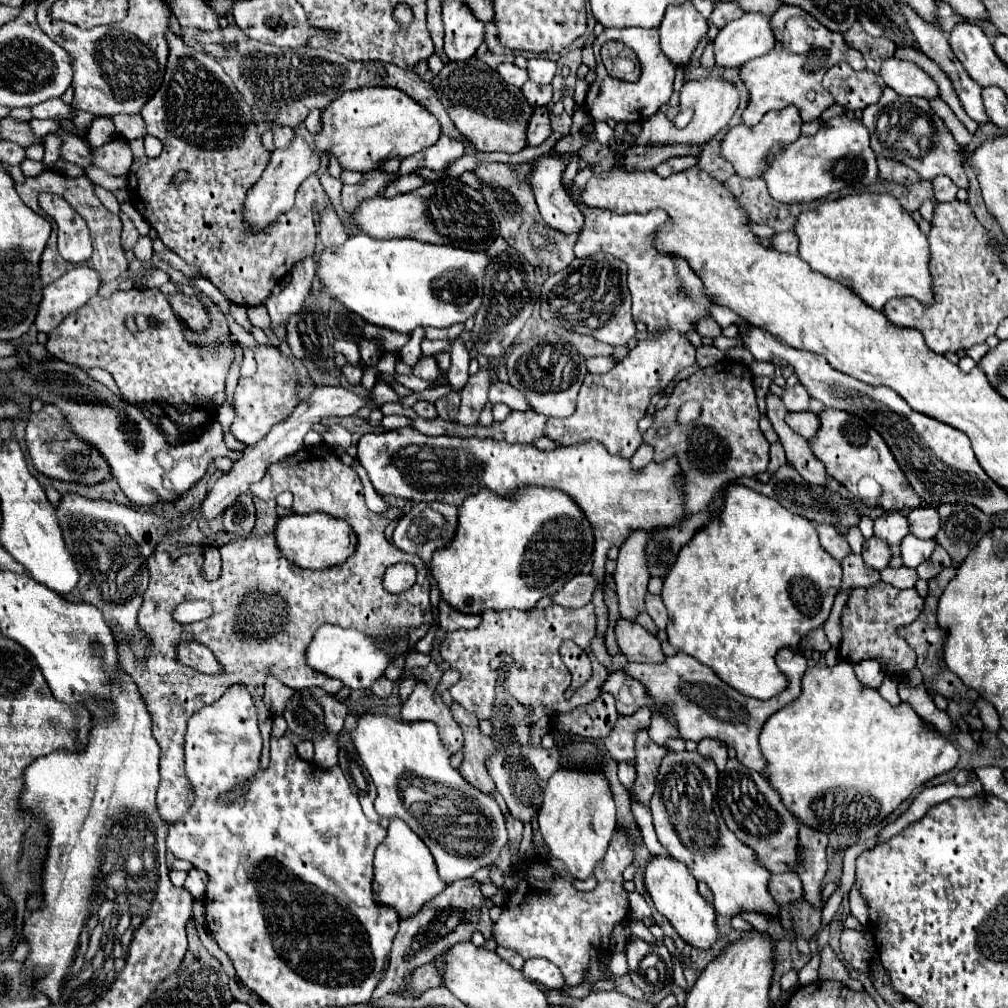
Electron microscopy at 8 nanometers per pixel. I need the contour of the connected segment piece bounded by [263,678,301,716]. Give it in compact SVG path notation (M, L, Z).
M267 678L263 702L265 702L267 710L269 710L273 716L283 716L285 704L287 704L287 700L291 700L291 698L295 696L295 692L301 692L301 690L289 688L289 686L281 684L281 682L275 680L275 678Z

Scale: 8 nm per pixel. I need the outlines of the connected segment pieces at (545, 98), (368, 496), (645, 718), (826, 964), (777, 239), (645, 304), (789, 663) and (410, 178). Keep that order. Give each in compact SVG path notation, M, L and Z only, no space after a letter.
M527 80L527 82L523 84L523 96L527 98L527 102L529 102L533 108L547 106L547 104L551 102L553 88L551 88L551 86L539 86L539 84Z
M357 464L353 465L352 468L357 472L362 481L367 507L372 512L379 514L386 511L389 508L389 505L385 503L381 496L375 491L363 466L361 464Z
M641 708L631 716L619 716L613 732L605 738L605 748L617 762L635 764L635 738L641 728L649 726L649 720L649 708Z
M825 946L821 950L821 966L819 966L819 980L841 980L851 990L863 990L863 986L849 976L843 962L835 956L831 946Z
M781 232L781 234L773 234L771 236L771 248L777 252L785 252L785 254L797 254L797 238L795 232Z
M589 208L585 212L585 228L575 244L575 258L609 252L627 264L633 320L643 322L651 336L637 342L627 358L613 370L605 374L587 374L579 390L575 414L555 422L551 418L547 422L547 438L553 438L563 446L595 440L611 454L631 458L641 446L637 422L645 416L651 396L663 392L683 368L695 364L695 346L689 342L687 332L695 332L697 322L711 316L709 308L717 302L705 294L703 282L691 270L687 260L655 248L655 234L667 222L671 222L671 218L663 210L651 210L649 214L615 214L611 210Z
M779 650L777 652L777 666L783 668L785 676L787 676L787 688L769 698L769 700L755 700L749 696L743 696L741 692L737 692L735 688L731 688L729 684L725 684L723 680L719 680L715 676L715 672L711 672L711 668L699 664L695 658L679 652L675 656L667 656L663 658L663 662L659 664L637 664L637 662L627 662L623 672L629 678L637 678L649 698L653 700L653 704L663 704L669 708L673 724L679 730L679 736L687 742L701 742L703 738L715 738L721 740L727 746L733 746L737 752L737 758L743 766L761 772L765 768L761 750L759 750L759 732L765 724L765 720L775 714L779 708L787 706L789 702L793 702L799 692L801 692L801 678L807 669L807 660L800 651Z
M405 174L405 176L401 176L399 180L395 180L389 188L395 192L395 194L405 194L405 192L411 192L411 190L415 190L415 188L419 188L419 186L423 186L425 184L425 178L421 176L421 174Z

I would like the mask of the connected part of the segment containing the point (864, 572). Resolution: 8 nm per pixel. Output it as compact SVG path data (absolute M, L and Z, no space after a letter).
M849 554L847 558L843 558L841 568L843 568L843 578L841 578L841 588L839 590L845 590L845 588L873 588L881 580L879 572L869 570L863 564L863 558L855 556L855 554Z

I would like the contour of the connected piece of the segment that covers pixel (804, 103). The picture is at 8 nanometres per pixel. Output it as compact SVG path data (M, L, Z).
M781 4L771 16L771 26L777 38L779 38L779 32L783 32L789 18L797 16L799 22L805 22L805 24L799 24L799 52L791 52L791 48L785 42L777 40L771 52L741 66L739 76L749 90L749 104L741 116L745 126L755 126L763 118L763 114L767 114L767 110L783 110L787 106L795 106L803 122L813 122L831 104L835 104L835 98L831 96L831 92L821 86L825 72L837 62L857 62L859 70L865 68L863 56L857 50L851 50L843 42L843 36L839 32L831 32L819 22L815 22L811 16L801 16L801 14L805 14L805 10L799 10L797 6Z

